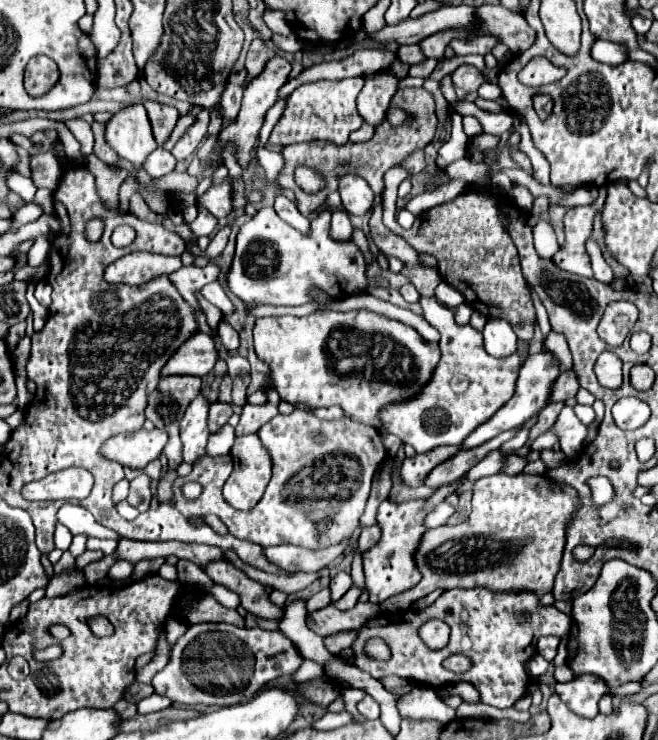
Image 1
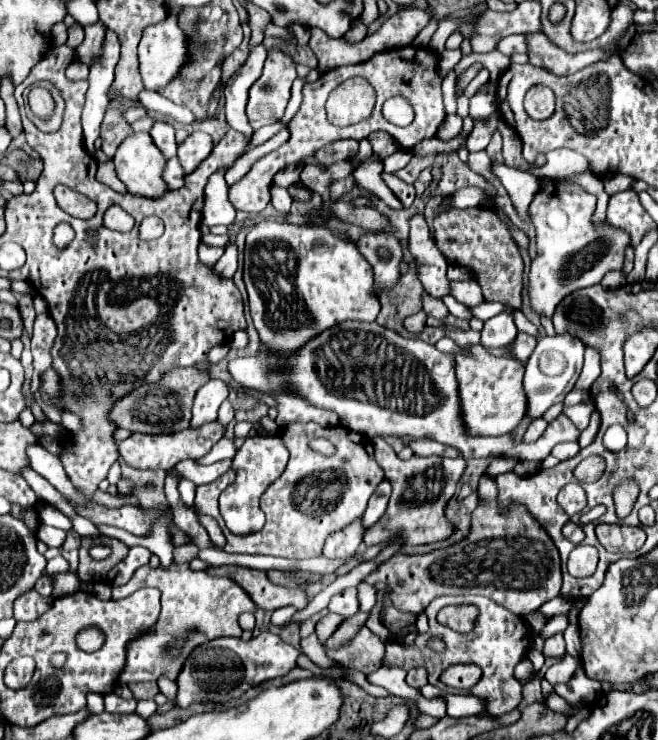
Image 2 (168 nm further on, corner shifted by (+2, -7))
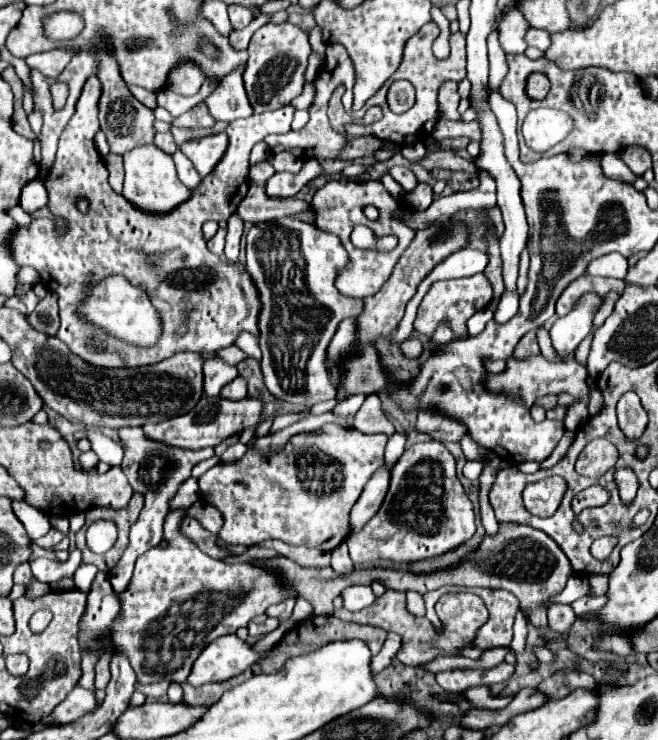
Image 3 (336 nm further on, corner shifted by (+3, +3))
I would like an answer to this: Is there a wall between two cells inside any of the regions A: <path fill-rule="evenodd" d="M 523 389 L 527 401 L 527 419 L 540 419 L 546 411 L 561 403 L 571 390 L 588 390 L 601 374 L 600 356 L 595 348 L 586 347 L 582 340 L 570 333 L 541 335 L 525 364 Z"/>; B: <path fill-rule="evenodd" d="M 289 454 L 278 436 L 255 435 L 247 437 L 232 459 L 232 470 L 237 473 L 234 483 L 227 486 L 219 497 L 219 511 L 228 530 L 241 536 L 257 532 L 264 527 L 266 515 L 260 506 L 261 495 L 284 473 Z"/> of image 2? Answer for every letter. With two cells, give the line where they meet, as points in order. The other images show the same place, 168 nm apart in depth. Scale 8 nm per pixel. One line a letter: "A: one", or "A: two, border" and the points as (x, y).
A: two, border (586, 348), (583, 352), (580, 373), (574, 382), (574, 389)
B: one

